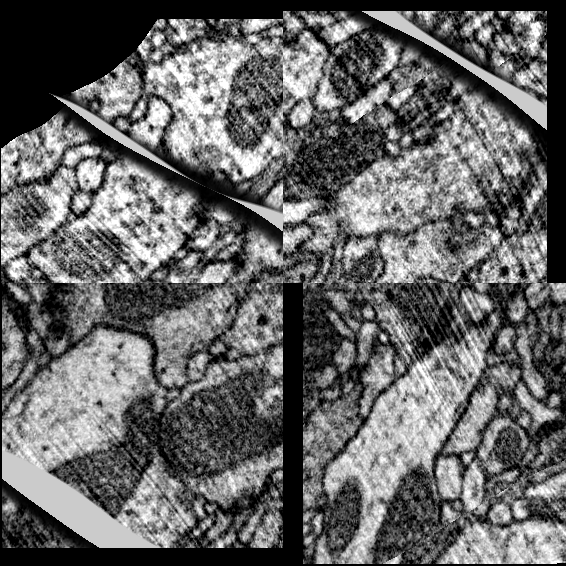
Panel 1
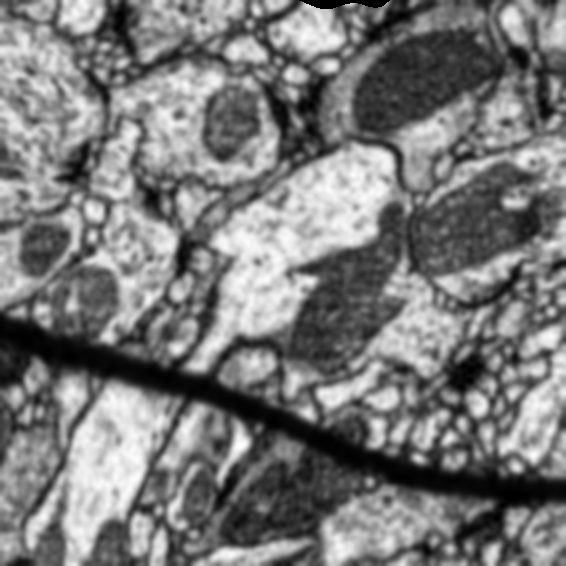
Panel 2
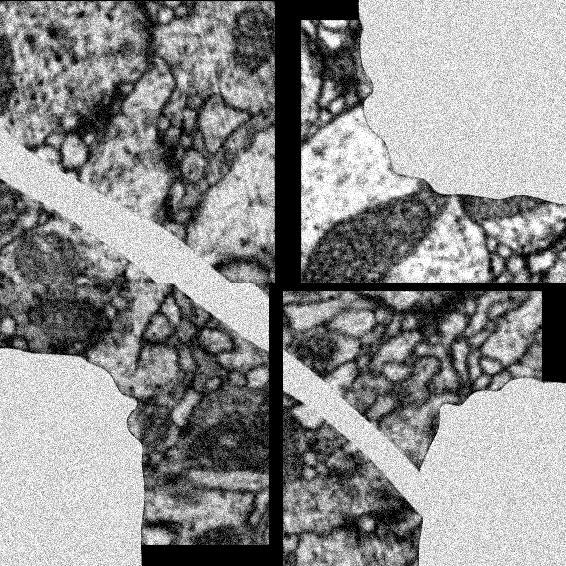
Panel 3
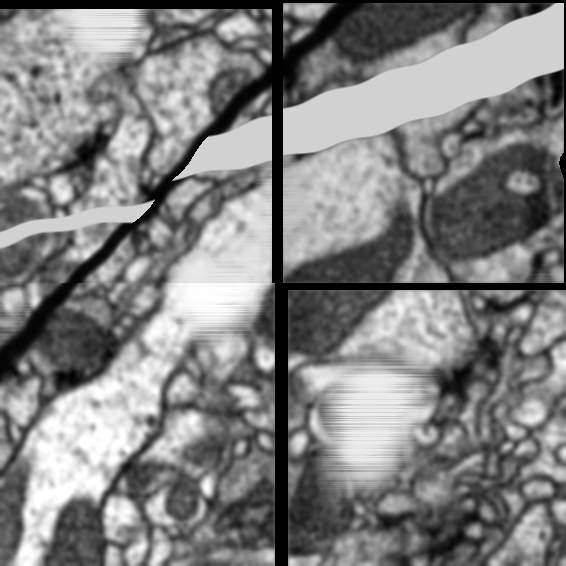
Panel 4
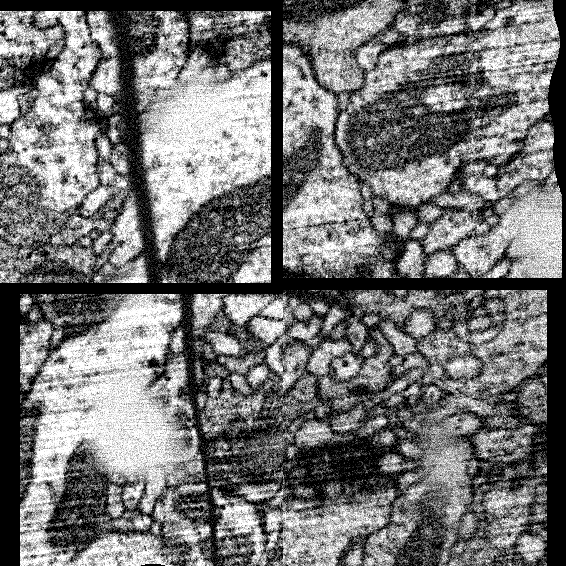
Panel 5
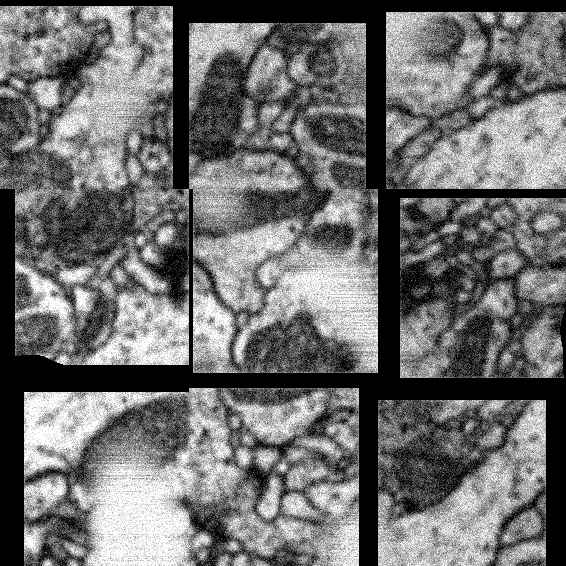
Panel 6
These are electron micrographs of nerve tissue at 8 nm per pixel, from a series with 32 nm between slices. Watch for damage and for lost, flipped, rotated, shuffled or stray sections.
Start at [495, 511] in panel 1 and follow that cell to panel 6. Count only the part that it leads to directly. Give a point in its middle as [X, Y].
[281, 143]

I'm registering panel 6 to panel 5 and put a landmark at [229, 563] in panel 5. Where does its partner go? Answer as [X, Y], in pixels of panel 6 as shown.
[30, 342]

